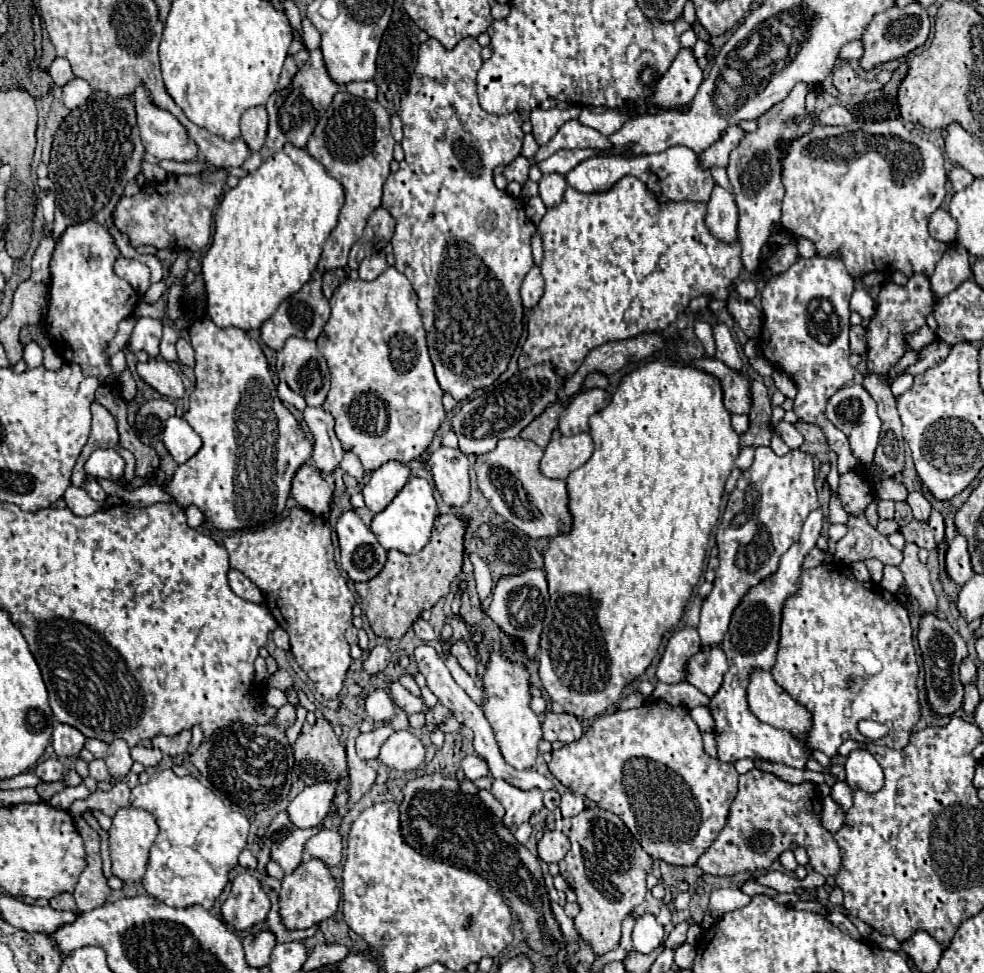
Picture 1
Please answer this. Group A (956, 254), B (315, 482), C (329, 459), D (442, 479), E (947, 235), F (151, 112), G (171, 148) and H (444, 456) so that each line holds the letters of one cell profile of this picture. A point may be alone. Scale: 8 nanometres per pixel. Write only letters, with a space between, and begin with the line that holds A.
A
B
C
D H
E
F G

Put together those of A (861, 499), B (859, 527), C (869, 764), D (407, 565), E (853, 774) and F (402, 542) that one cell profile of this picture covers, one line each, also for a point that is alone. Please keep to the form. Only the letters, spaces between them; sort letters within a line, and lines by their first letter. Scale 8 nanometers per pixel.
A
B
C E
D
F

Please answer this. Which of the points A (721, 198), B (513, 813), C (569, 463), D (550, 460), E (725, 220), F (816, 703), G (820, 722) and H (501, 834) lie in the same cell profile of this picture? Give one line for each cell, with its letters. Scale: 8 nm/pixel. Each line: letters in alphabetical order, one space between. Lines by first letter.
A E
B
C D
F G
H

